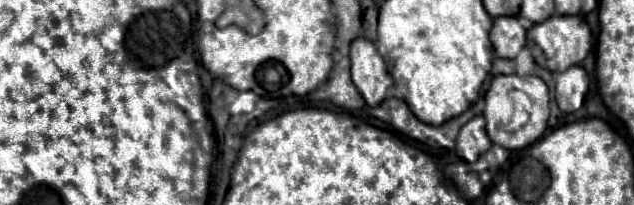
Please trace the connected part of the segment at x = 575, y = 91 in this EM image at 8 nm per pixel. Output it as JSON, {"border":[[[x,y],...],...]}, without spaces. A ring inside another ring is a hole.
{"border":[[[570,67],[570,71],[558,73],[554,77],[556,81],[556,103],[560,111],[572,113],[582,107],[584,95],[588,91],[588,75],[586,71],[578,67]]]}

